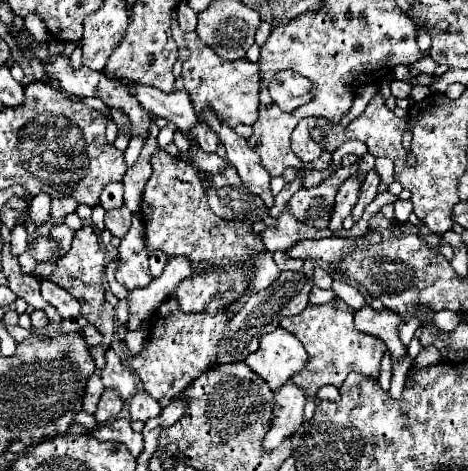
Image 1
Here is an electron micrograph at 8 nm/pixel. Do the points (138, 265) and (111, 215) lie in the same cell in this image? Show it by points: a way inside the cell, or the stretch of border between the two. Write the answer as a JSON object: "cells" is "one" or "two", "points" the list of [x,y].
{"cells":"two","points":[[121,239],[124,236],[126,236],[126,234],[130,231],[135,213]]}

